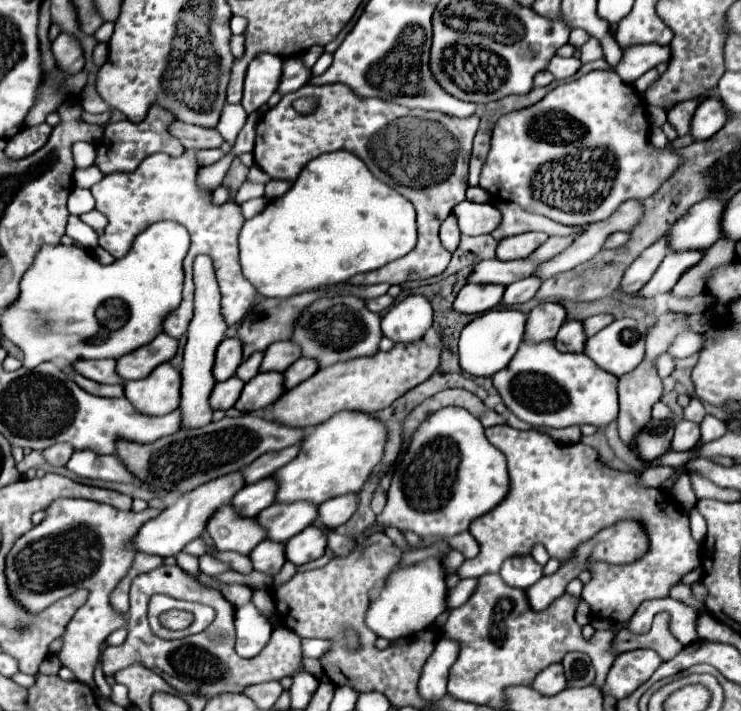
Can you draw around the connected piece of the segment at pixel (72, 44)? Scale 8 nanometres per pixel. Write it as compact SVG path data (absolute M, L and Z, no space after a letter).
M62 32L52 42L52 52L62 70L68 70L70 74L74 74L84 68L84 52L82 52L80 42L74 36Z

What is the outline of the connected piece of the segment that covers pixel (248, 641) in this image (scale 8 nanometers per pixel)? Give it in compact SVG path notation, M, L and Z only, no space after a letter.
M248 602L236 612L236 652L242 658L254 658L268 644L272 634L270 618L262 616L258 608Z

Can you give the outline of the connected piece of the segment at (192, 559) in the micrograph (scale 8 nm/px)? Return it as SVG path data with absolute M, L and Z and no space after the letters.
M180 552L176 558L178 558L178 566L180 568L184 568L190 576L198 578L198 572L200 572L200 568L198 568L198 556L192 556L188 552Z

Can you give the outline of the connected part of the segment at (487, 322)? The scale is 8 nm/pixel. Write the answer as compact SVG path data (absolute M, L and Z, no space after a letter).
M512 308L488 310L476 316L460 334L458 352L460 352L462 370L472 376L492 376L498 370L506 368L512 356L516 354L520 340L524 338L524 326L526 326L526 314Z

